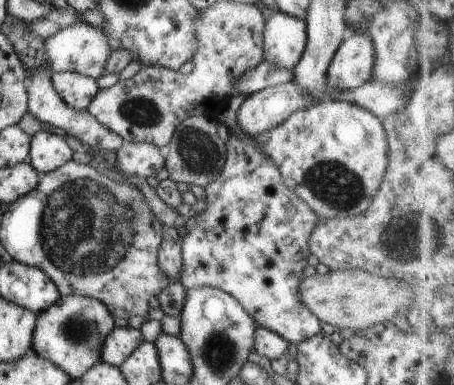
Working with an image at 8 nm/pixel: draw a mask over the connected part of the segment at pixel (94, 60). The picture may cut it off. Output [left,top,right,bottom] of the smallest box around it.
[45,21,113,80]

